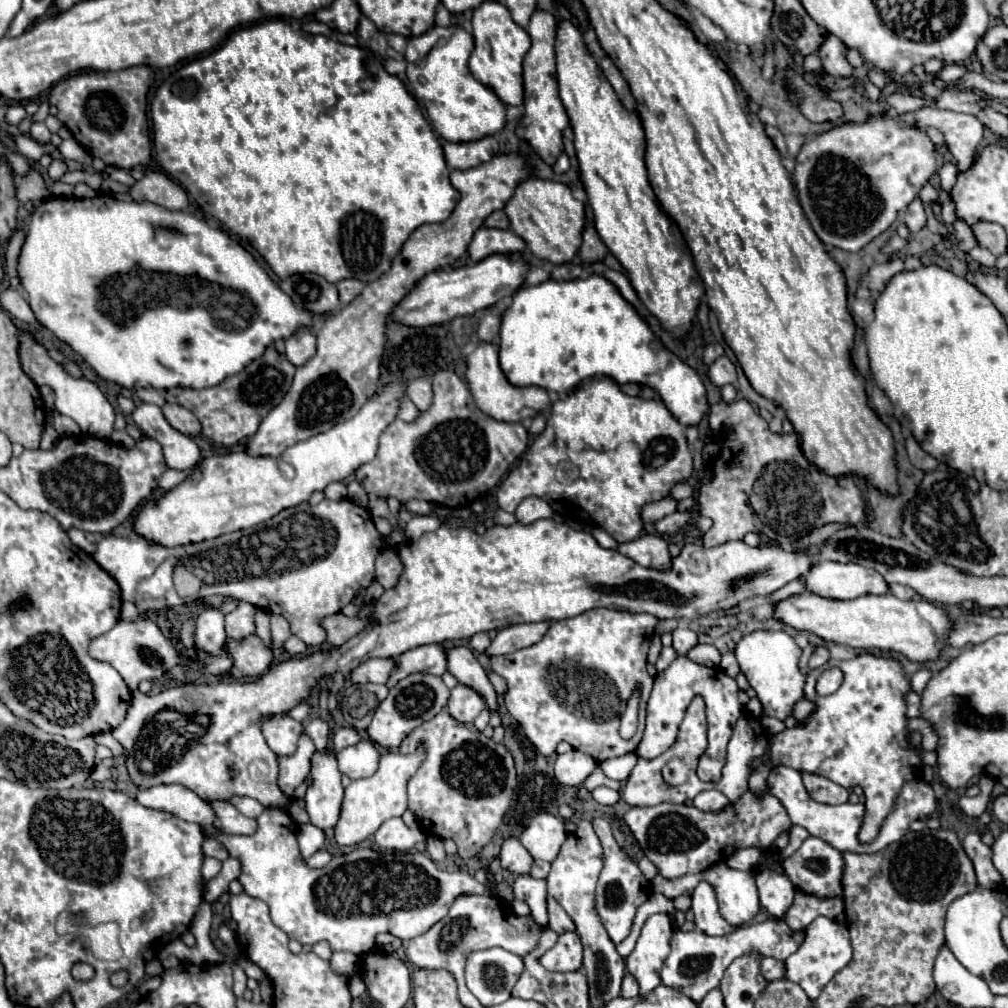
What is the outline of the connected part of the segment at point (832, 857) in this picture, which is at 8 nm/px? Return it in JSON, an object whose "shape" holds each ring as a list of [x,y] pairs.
{"shape":[[[808,837],[800,849],[784,861],[784,871],[788,879],[794,883],[794,887],[802,889],[808,895],[830,899],[830,897],[842,897],[842,873],[844,873],[844,857],[838,849],[822,841],[820,837]]]}

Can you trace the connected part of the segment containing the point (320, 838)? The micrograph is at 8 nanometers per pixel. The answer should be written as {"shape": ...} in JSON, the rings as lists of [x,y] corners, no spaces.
{"shape":[[[312,823],[300,825],[300,829],[298,829],[298,845],[300,845],[302,857],[308,859],[318,849],[322,849],[322,845],[324,845],[324,831],[314,827]]]}

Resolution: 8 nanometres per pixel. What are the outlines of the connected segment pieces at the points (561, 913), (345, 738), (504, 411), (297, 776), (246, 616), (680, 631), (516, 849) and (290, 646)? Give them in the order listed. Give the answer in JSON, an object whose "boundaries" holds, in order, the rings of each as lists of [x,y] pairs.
{"boundaries":[[[[548,897],[548,915],[550,915],[548,927],[554,929],[558,935],[562,935],[566,931],[576,931],[576,927],[572,923],[572,919],[568,917],[568,913],[552,897]]],[[[342,727],[334,733],[334,751],[342,751],[348,745],[356,745],[360,741],[360,735],[352,727]]],[[[478,341],[476,349],[466,357],[466,379],[470,385],[470,393],[478,405],[478,409],[498,421],[508,423],[520,423],[526,417],[534,417],[536,413],[544,411],[548,407],[548,395],[540,387],[516,387],[510,385],[506,375],[500,369],[498,361],[498,345]]],[[[302,731],[292,755],[278,755],[278,787],[286,797],[294,797],[298,785],[304,783],[310,771],[310,755],[316,751],[314,741]]],[[[240,603],[232,613],[226,615],[226,635],[232,641],[244,641],[246,637],[256,633],[256,625],[254,625],[254,615],[256,615],[256,607],[250,603]]],[[[686,625],[676,627],[676,629],[672,631],[672,639],[674,639],[672,647],[676,649],[676,653],[678,653],[678,655],[686,655],[686,651],[690,651],[690,649],[698,643],[698,641],[696,641],[694,631],[692,631],[692,629],[688,629]]],[[[508,837],[500,849],[500,865],[514,875],[526,875],[532,867],[532,855],[520,845],[516,837]]],[[[292,635],[288,641],[286,641],[286,653],[290,653],[290,655],[306,655],[308,653],[308,647],[296,637],[296,635]]]]}

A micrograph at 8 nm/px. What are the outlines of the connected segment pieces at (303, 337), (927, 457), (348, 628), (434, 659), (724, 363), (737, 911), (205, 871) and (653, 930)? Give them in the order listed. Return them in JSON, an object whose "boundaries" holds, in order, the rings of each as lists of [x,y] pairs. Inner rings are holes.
{"boundaries":[[[[300,327],[294,335],[286,337],[286,357],[292,361],[292,365],[300,367],[310,359],[316,351],[316,335],[308,327]]],[[[908,437],[908,439],[906,439],[906,451],[908,451],[910,463],[912,463],[914,467],[918,467],[918,469],[922,469],[922,471],[934,471],[934,469],[938,467],[938,461],[936,461],[930,453],[922,451],[922,447],[918,447],[918,443],[916,443],[914,437]]],[[[342,613],[330,615],[328,619],[324,619],[324,629],[328,633],[326,643],[330,645],[330,649],[338,649],[342,647],[348,639],[352,639],[354,635],[358,635],[362,629],[366,629],[372,623],[370,617],[346,617]]],[[[438,643],[414,647],[400,657],[394,659],[396,669],[392,671],[386,687],[392,689],[400,679],[412,675],[412,673],[430,673],[430,675],[442,675],[446,671],[446,657],[444,647]]],[[[722,355],[722,357],[718,357],[712,365],[710,365],[710,381],[714,383],[714,385],[718,385],[718,387],[722,387],[722,385],[726,385],[726,383],[736,383],[736,369],[734,369],[734,365],[732,365],[732,361],[726,357],[726,355]]],[[[718,863],[702,873],[714,889],[720,903],[720,915],[734,927],[750,923],[758,911],[758,891],[752,871],[736,871],[726,863]]],[[[206,857],[204,859],[204,863],[202,863],[202,877],[208,881],[208,879],[212,879],[212,877],[216,877],[218,875],[218,871],[220,871],[220,867],[222,867],[222,863],[218,861],[218,859],[212,859],[212,857]]],[[[668,913],[650,915],[640,931],[634,951],[626,957],[628,971],[638,979],[640,995],[652,991],[660,983],[660,969],[670,953],[674,923]]]]}

